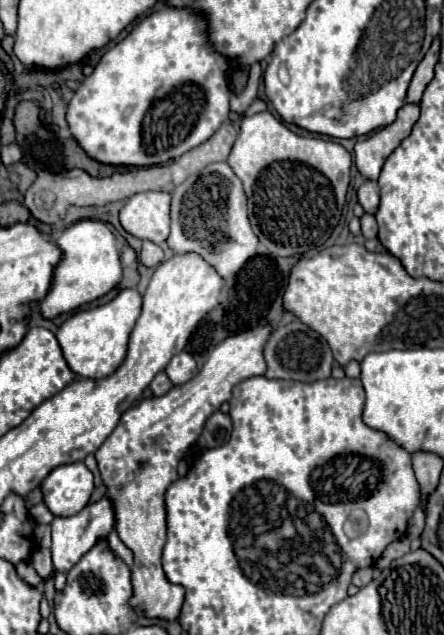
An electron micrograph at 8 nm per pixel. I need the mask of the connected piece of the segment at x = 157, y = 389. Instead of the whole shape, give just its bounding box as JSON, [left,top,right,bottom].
[151,372,173,396]

